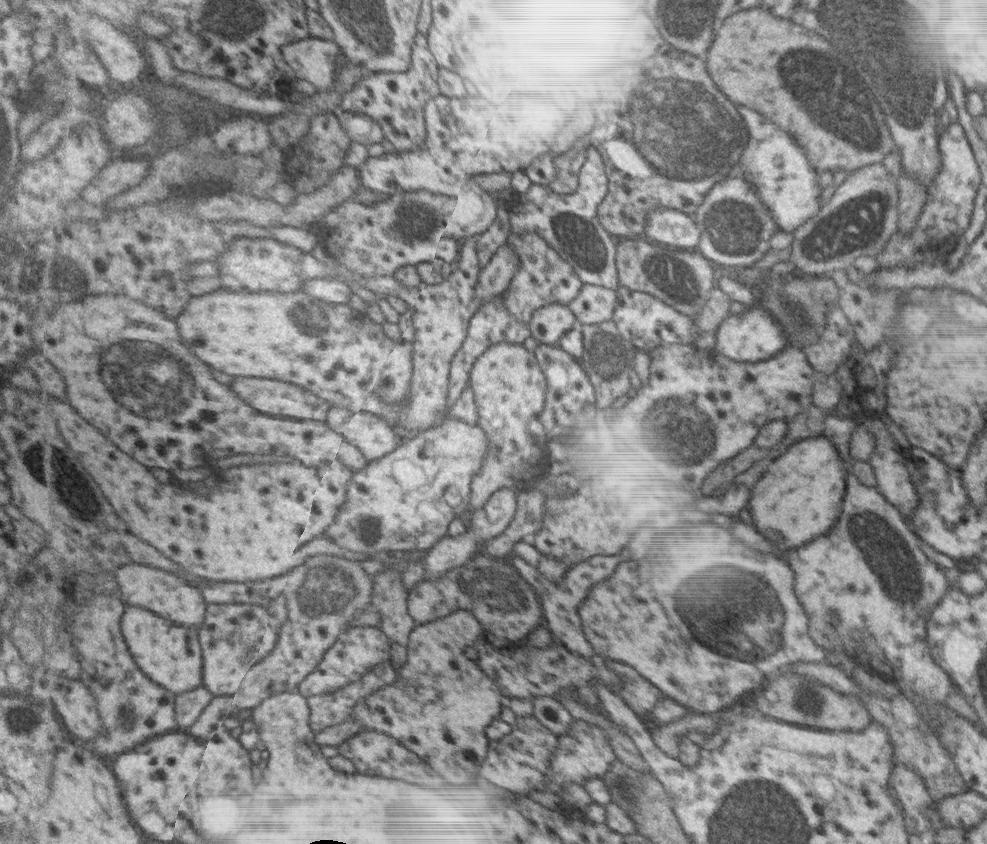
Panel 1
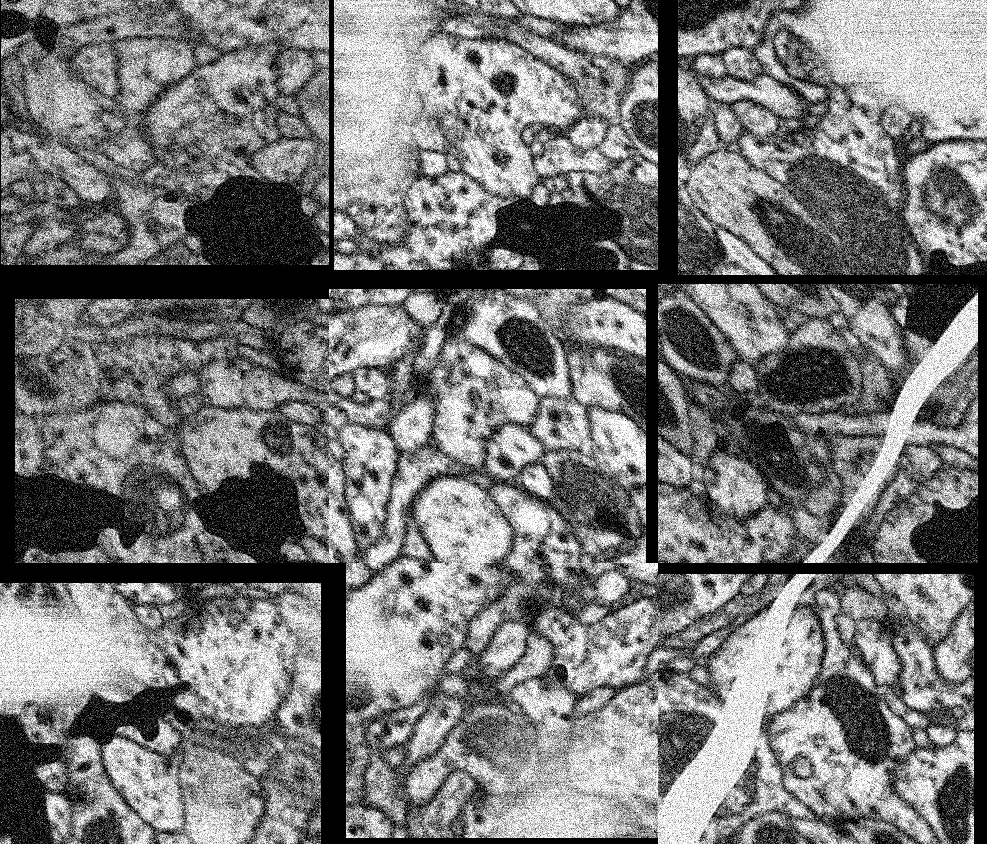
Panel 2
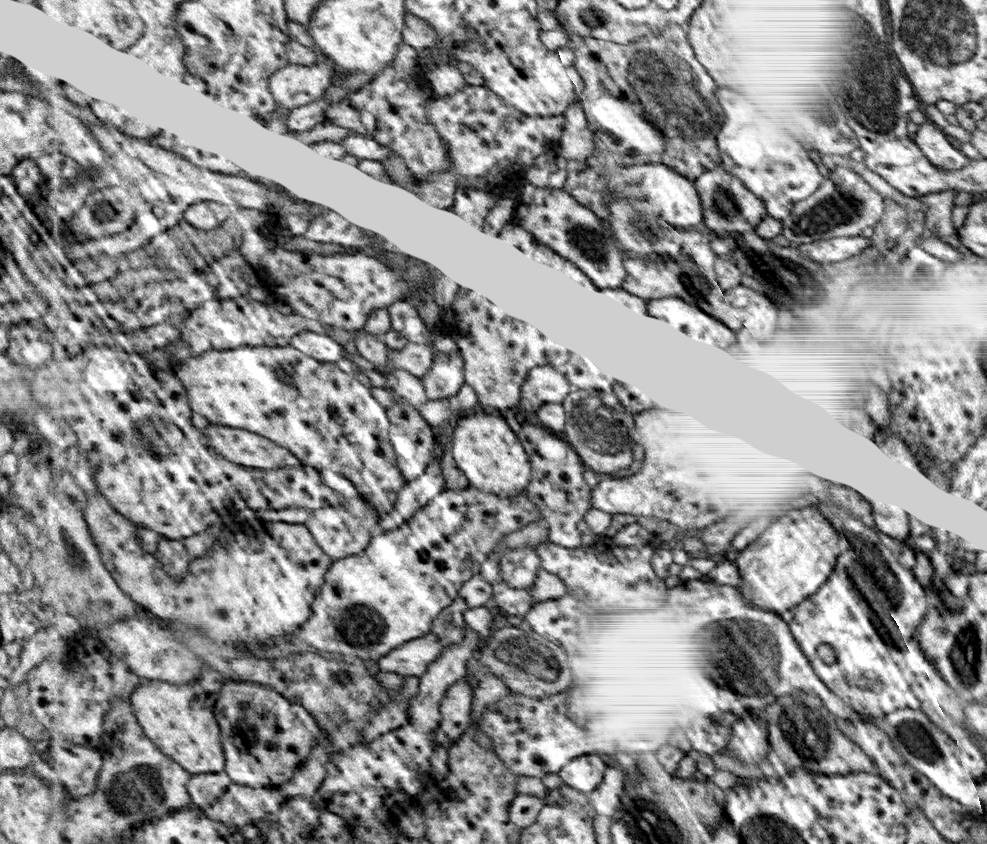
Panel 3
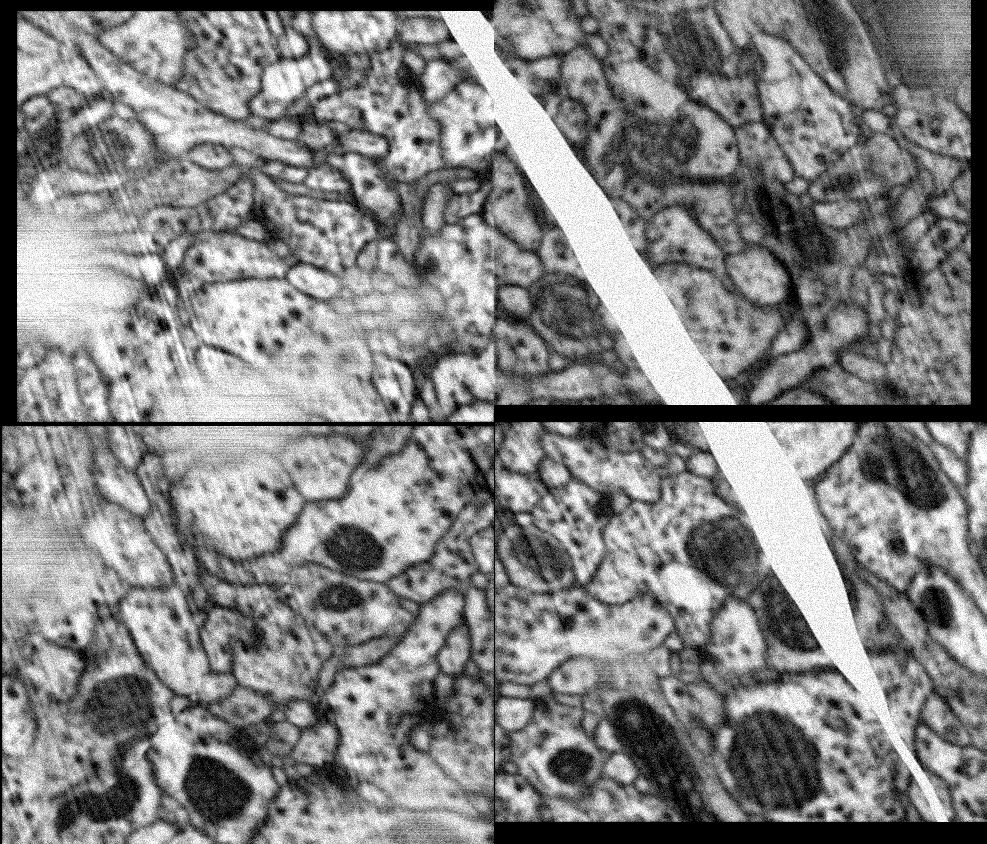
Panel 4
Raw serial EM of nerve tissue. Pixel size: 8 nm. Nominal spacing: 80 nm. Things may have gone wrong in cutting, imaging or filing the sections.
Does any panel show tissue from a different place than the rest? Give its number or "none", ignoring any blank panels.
none

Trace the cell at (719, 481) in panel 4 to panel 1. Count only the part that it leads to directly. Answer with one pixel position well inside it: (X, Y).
(799, 497)

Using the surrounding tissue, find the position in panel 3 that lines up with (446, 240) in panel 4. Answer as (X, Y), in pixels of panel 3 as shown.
(461, 295)

